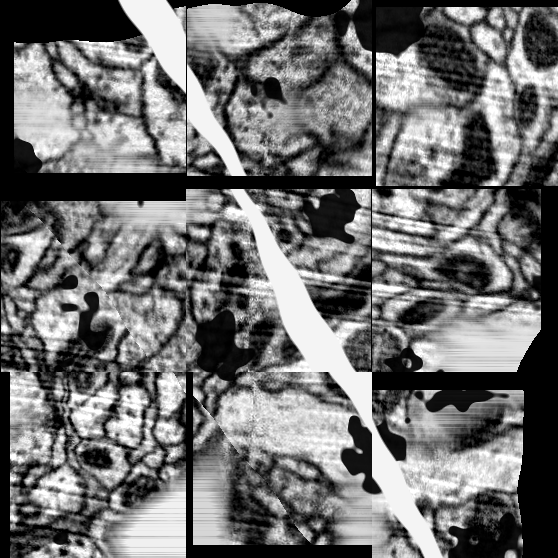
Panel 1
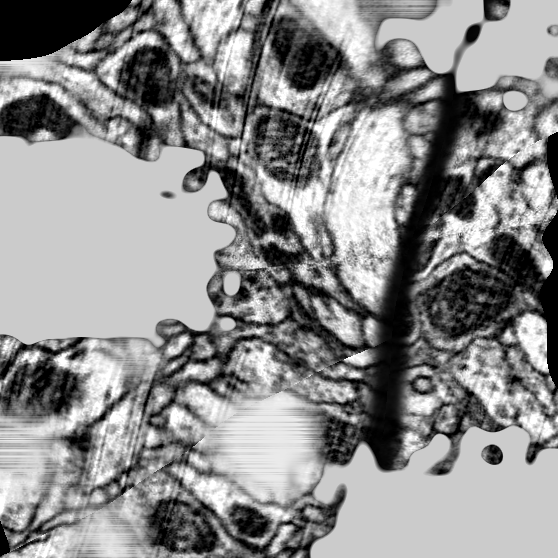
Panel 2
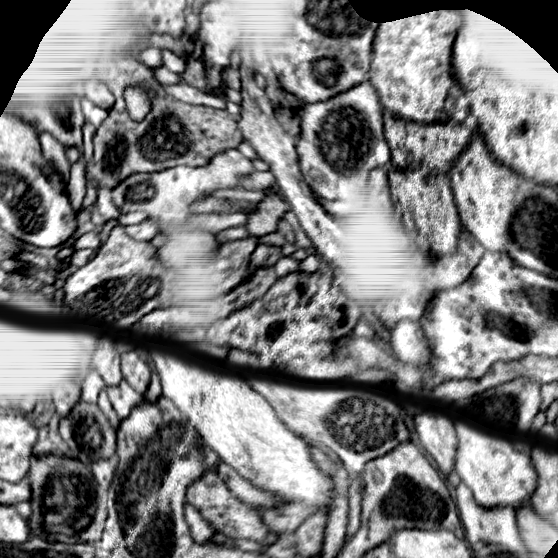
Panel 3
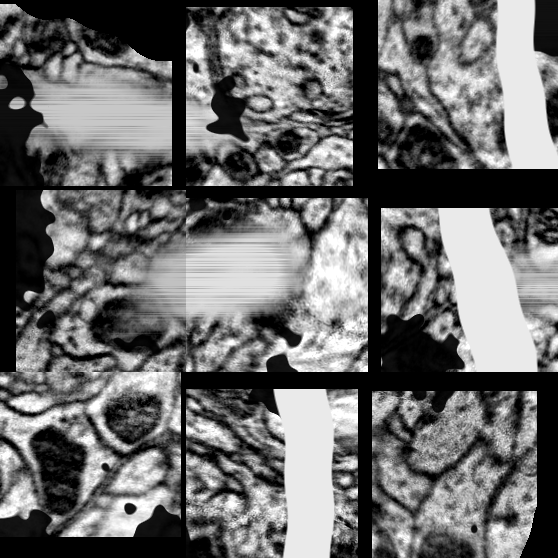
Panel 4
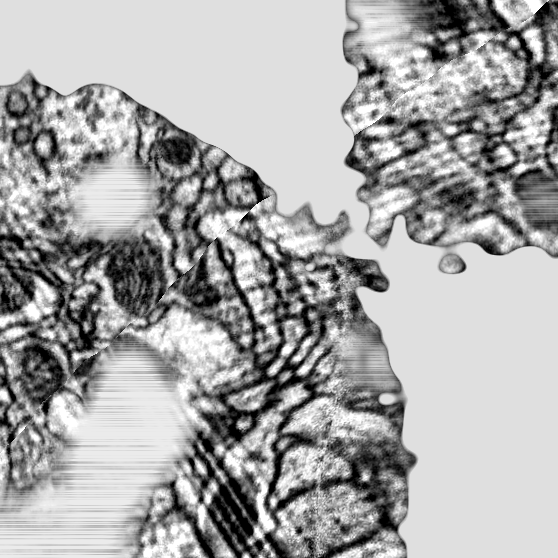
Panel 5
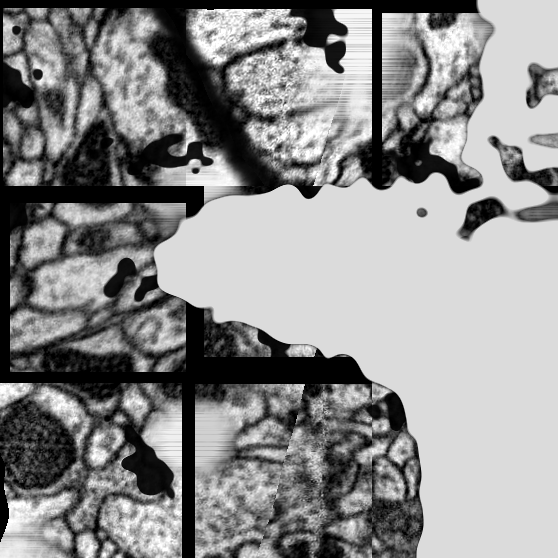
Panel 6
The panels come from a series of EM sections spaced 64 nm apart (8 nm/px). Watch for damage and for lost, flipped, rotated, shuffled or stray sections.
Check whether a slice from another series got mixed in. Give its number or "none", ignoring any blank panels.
none

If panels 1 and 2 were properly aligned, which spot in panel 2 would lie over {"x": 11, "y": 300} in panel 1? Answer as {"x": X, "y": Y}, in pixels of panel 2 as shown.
{"x": 298, "y": 515}

